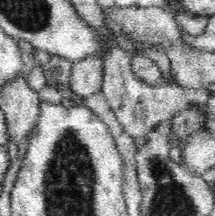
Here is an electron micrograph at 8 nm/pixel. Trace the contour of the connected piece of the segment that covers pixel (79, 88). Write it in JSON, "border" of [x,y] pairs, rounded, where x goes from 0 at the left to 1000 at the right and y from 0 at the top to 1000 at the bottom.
{"border":[[[433,255],[335,296],[321,407],[358,444],[395,449],[474,421],[479,370],[479,282]]]}

